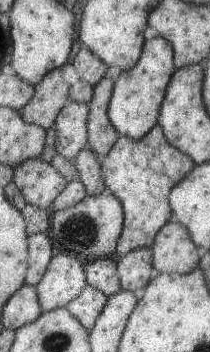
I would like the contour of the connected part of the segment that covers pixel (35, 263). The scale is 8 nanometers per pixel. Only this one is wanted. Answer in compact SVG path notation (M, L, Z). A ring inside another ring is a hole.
M44 232L29 234L26 236L28 243L28 266L24 283L30 286L36 286L43 273L47 269L47 264L52 258L51 240Z

